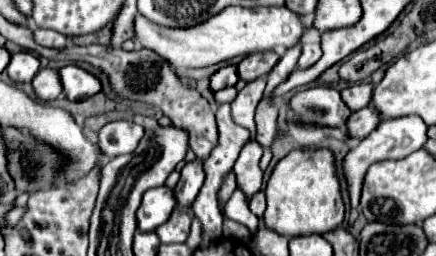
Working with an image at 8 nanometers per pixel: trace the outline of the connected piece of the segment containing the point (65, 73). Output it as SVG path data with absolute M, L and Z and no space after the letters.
M66 64L58 72L60 72L60 82L64 88L64 94L72 102L86 100L86 98L94 96L96 92L100 92L98 78L94 78L92 74L88 74L86 70L82 70L74 64Z

